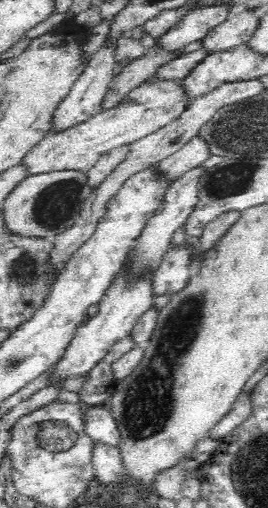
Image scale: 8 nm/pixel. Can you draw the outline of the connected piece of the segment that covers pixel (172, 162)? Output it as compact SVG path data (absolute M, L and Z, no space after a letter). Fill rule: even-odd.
M198 132L180 150L160 160L158 169L166 171L168 181L172 182L187 170L206 162L206 159L211 155L209 148L210 143L206 139L202 139Z

